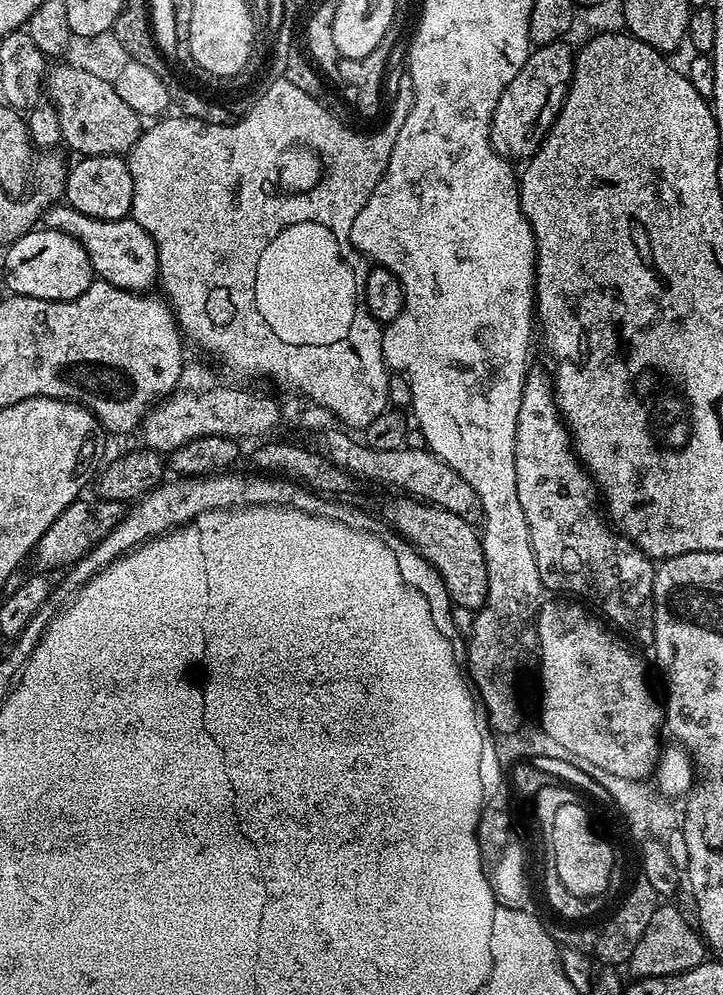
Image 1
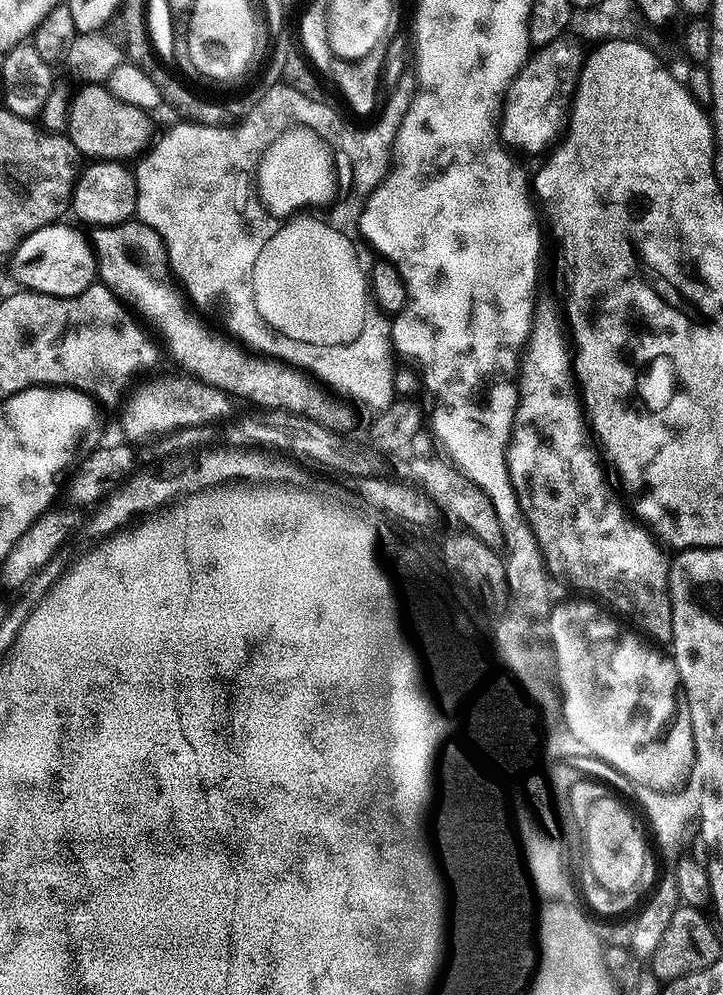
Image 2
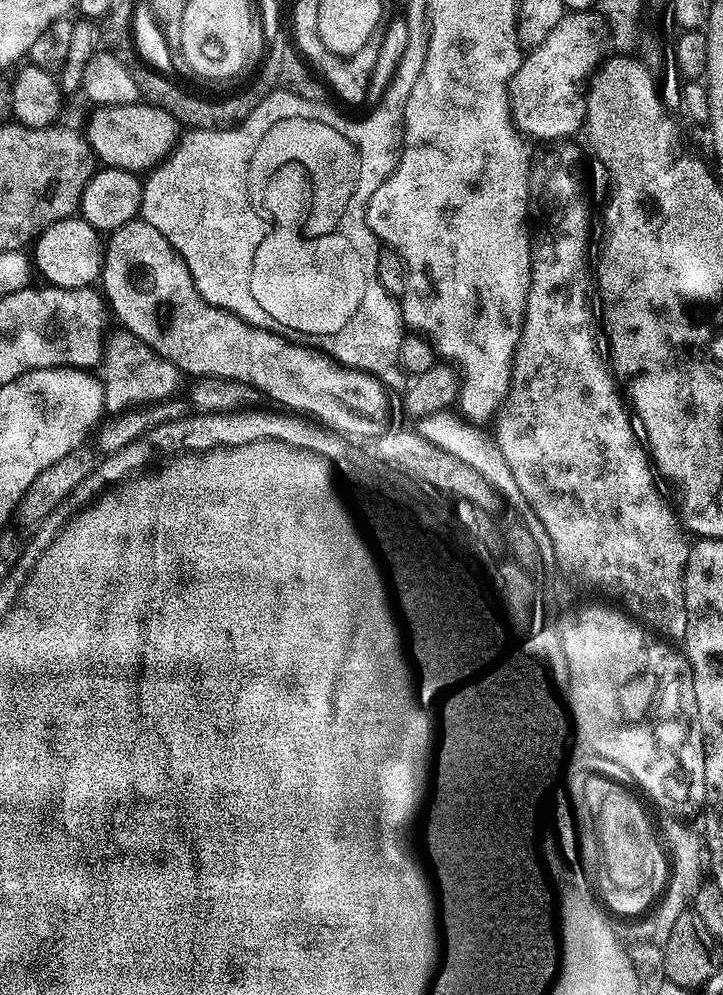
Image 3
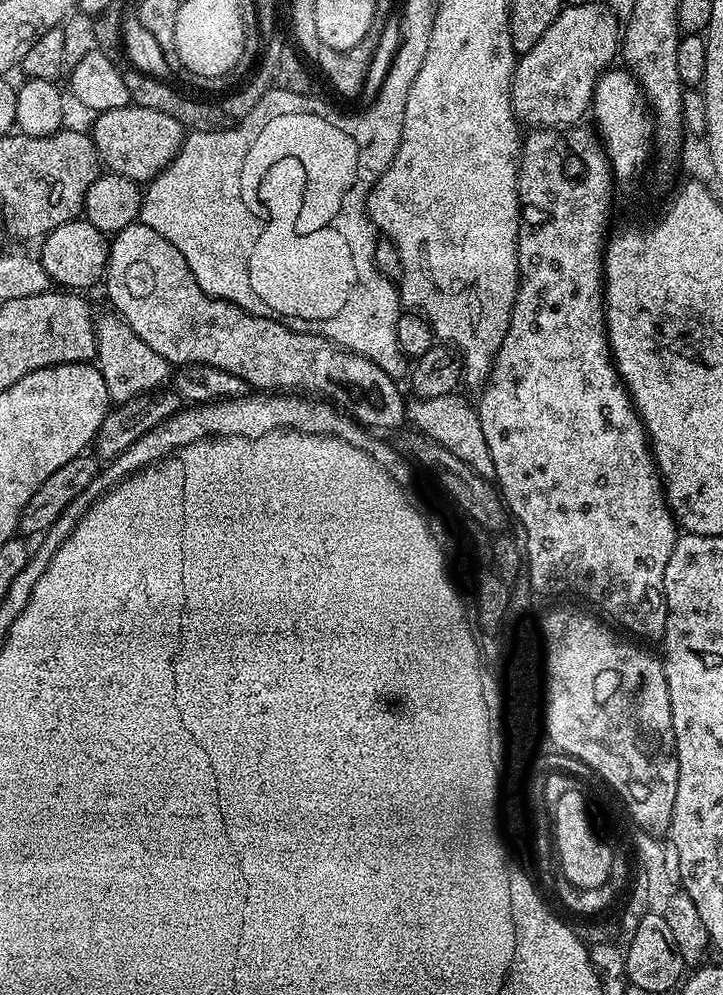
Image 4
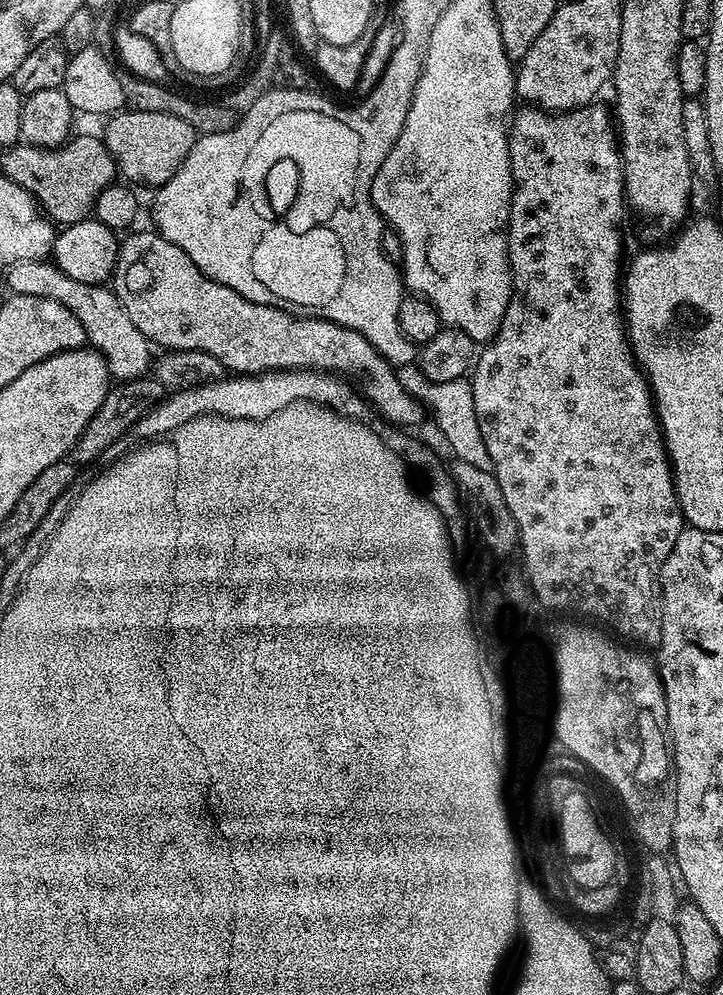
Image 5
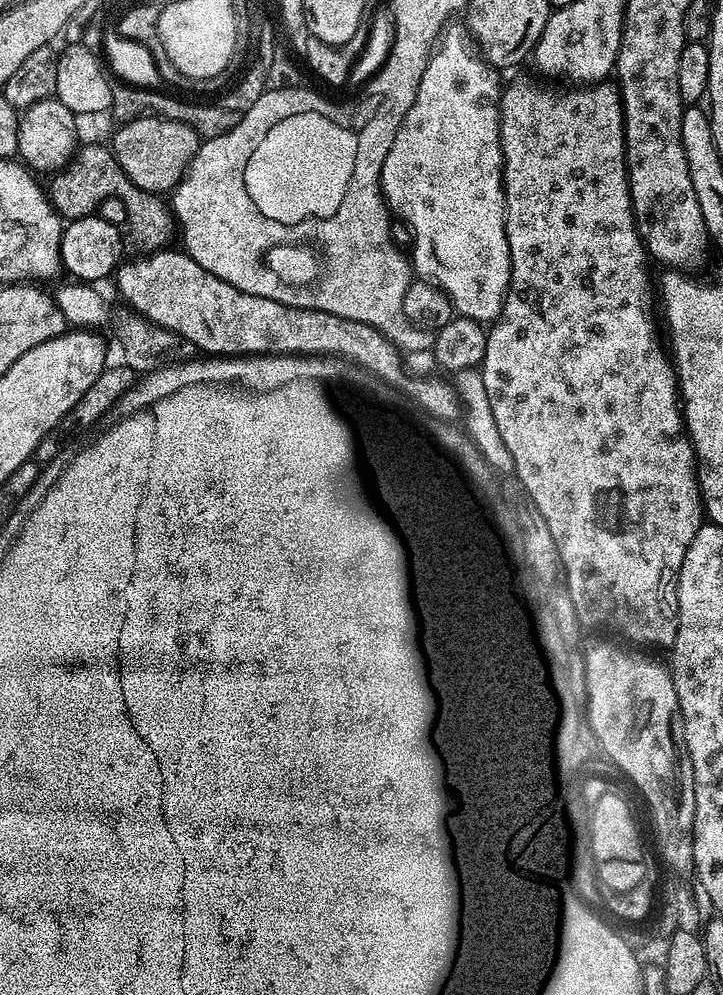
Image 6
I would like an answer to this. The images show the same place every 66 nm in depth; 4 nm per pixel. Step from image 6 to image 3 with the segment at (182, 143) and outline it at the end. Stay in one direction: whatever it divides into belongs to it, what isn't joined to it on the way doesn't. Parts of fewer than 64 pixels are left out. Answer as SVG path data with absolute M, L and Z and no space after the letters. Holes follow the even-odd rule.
M147 102L126 106L96 106L88 116L86 139L97 161L110 168L121 168L137 174L156 167L176 145L178 125L166 110Z

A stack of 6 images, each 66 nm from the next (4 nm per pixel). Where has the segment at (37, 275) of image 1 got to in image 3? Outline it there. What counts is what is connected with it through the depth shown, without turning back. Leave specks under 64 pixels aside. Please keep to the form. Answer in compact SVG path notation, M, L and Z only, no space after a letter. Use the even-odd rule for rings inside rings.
M75 215L69 220L54 222L54 226L41 232L34 241L30 259L35 271L39 274L41 272L51 287L87 288L101 279L104 270L104 249L105 245L98 229Z

